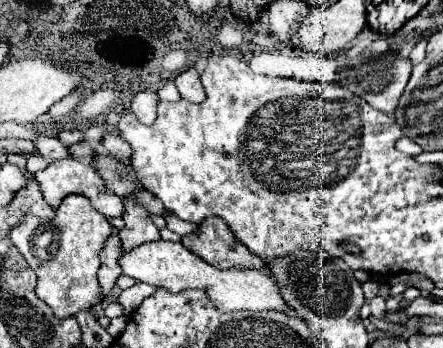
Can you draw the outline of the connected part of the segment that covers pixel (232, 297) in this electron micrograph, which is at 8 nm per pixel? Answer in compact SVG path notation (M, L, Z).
M147 242L137 246L131 252L125 252L119 258L119 264L123 268L123 274L147 282L157 288L165 288L169 292L183 292L183 290L203 290L209 300L213 302L219 312L233 312L233 310L277 310L277 312L289 312L291 308L285 304L281 290L277 288L277 282L259 270L219 270L205 260L201 260L197 254L187 250L181 242Z

